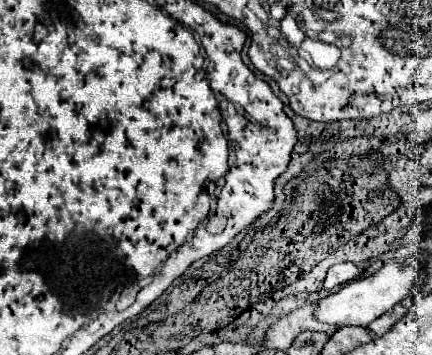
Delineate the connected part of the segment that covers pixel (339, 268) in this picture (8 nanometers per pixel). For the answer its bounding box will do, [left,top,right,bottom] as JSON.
[325,262,359,290]

